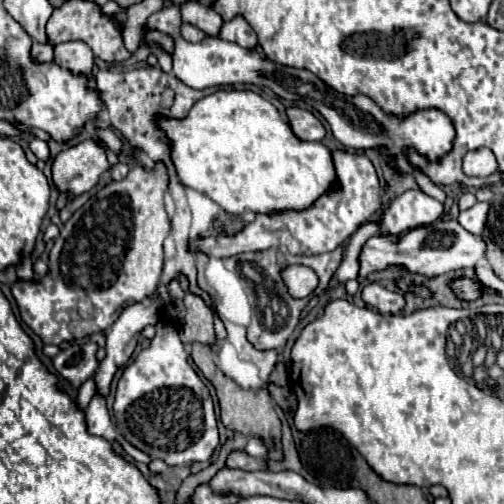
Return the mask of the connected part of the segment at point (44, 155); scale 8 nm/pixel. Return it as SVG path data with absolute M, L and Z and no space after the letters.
M33 138L31 144L29 144L31 152L39 158L39 160L47 160L49 158L49 148L47 148L47 142L39 140L39 138Z

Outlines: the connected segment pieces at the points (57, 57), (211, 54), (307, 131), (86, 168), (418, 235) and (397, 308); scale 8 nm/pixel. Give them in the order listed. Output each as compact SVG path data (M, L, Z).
M81 40L55 44L53 62L59 68L65 68L77 76L85 76L85 78L93 76L93 52Z
M169 6L149 16L147 26L175 38L175 52L173 52L173 74L191 88L209 88L209 86L227 86L227 84L257 84L271 88L277 96L285 100L301 100L313 110L317 110L331 126L333 136L349 150L365 150L365 148L377 148L387 146L389 154L393 158L387 158L389 164L393 164L397 170L403 170L411 174L415 168L409 164L405 156L405 148L413 146L419 154L437 160L441 154L451 150L455 130L451 126L451 120L435 108L419 110L407 118L395 118L385 114L371 98L357 94L357 96L341 96L327 84L323 84L313 72L289 68L281 64L273 64L267 60L259 50L247 50L239 44L221 40L221 38L205 38L197 44L187 42L179 34L179 8Z
M287 108L287 118L293 134L301 140L321 140L325 136L323 124L307 110L303 108Z
M85 140L55 156L51 168L53 184L59 192L67 192L71 202L73 198L91 190L107 168L107 156L97 140Z
M437 220L429 226L413 228L401 236L371 236L359 254L359 276L385 270L387 266L405 268L409 274L437 276L459 268L473 268L485 256L485 244L479 236L469 234L457 220Z
M377 282L363 288L363 302L381 314L397 314L405 308L405 296L401 292L391 292Z

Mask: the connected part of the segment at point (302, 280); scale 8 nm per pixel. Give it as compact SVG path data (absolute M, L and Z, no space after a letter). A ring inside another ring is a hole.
M289 266L283 270L283 280L289 288L289 294L293 298L305 298L309 296L317 286L317 276L311 268L305 266Z

